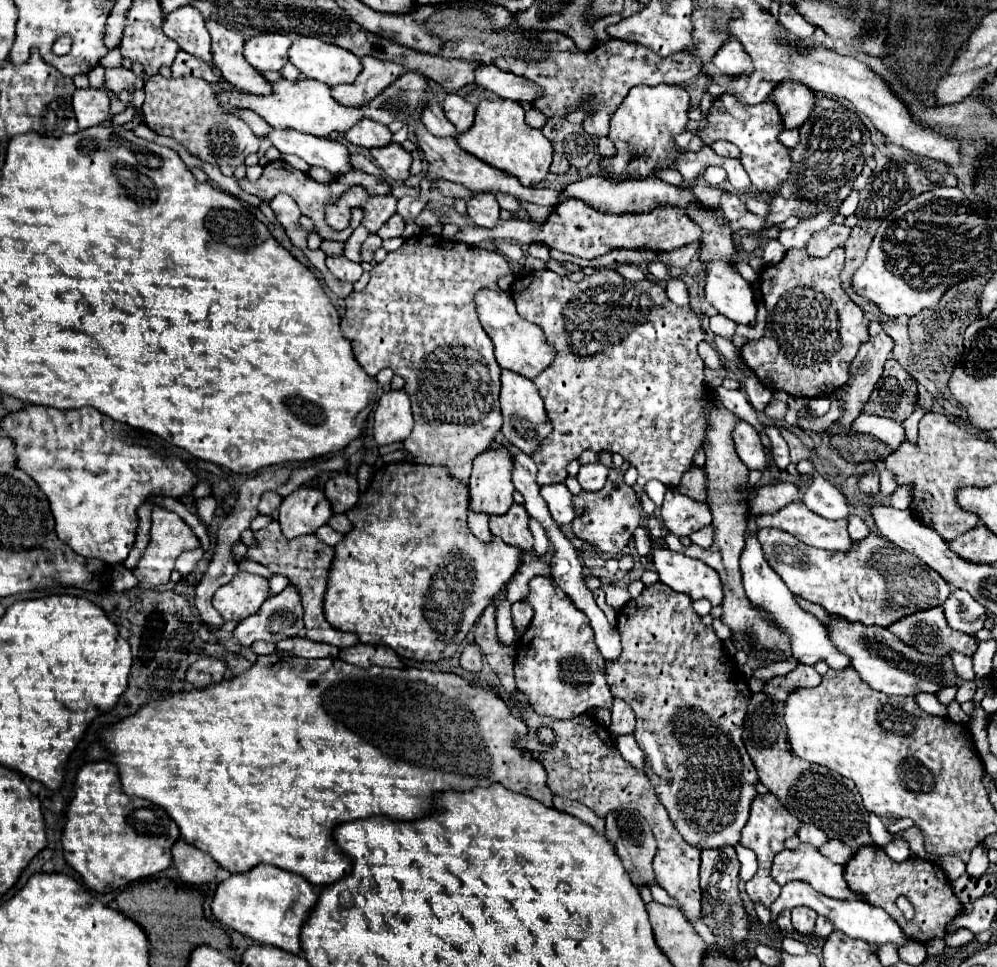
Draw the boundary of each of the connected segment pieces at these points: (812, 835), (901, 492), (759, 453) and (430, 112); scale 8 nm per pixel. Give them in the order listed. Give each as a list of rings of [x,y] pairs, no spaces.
[[[801,824],[801,826],[797,828],[797,836],[799,836],[799,840],[805,842],[805,844],[813,844],[813,846],[817,844],[817,848],[821,848],[823,842],[829,840],[827,834],[825,834],[823,830],[819,830],[817,826],[813,826],[813,824]]]
[[[901,484],[901,486],[891,494],[891,506],[899,508],[899,510],[907,510],[907,508],[911,506],[911,500],[913,500],[913,496],[911,496],[911,486],[905,486],[905,484]]]
[[[745,422],[735,424],[733,440],[735,440],[735,452],[737,452],[737,456],[741,458],[741,462],[747,468],[751,468],[751,470],[765,470],[767,454],[765,454],[765,448],[763,448],[761,438],[755,432],[755,428],[751,428]]]
[[[429,100],[427,104],[425,104],[425,108],[423,108],[423,112],[421,112],[421,120],[423,120],[423,124],[435,134],[435,136],[457,136],[457,130],[455,130],[455,126],[453,124],[449,124],[449,120],[445,118],[445,114],[443,114],[443,108],[437,104],[437,102],[433,102],[433,100]]]

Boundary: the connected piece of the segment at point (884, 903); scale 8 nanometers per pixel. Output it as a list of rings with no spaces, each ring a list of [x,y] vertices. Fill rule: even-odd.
[[[863,846],[847,862],[845,880],[853,892],[859,892],[859,896],[863,896],[863,900],[867,900],[867,904],[875,904],[875,906],[883,908],[887,914],[891,914],[891,918],[899,924],[899,928],[903,928],[903,932],[907,932],[907,936],[915,936],[915,942],[921,942],[921,944],[925,944],[933,938],[945,938],[947,924],[955,916],[959,916],[963,910],[963,904],[953,894],[951,884],[949,884],[945,872],[941,870],[941,866],[931,860],[925,860],[925,858],[909,856],[903,862],[893,862],[881,848]],[[899,896],[905,896],[913,904],[915,916],[911,920],[907,920],[903,916],[903,912],[897,908],[895,900]]]

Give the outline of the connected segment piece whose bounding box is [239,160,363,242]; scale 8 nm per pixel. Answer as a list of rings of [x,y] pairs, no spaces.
[[[283,160],[269,162],[269,164],[263,168],[263,176],[261,176],[257,182],[251,182],[251,180],[239,180],[239,186],[241,186],[245,192],[249,192],[249,194],[259,196],[261,200],[271,200],[273,196],[277,196],[277,194],[281,194],[281,192],[283,192],[283,194],[289,194],[289,196],[297,202],[297,206],[301,208],[301,212],[313,220],[317,234],[319,234],[321,238],[325,238],[325,240],[329,238],[329,240],[345,242],[345,240],[351,236],[351,232],[361,224],[361,218],[363,218],[363,210],[361,210],[361,208],[355,208],[353,218],[351,218],[351,224],[349,224],[347,230],[343,230],[343,232],[335,232],[335,230],[331,230],[331,228],[327,226],[327,222],[325,222],[323,208],[325,208],[325,204],[327,204],[329,198],[337,198],[337,196],[341,196],[349,186],[343,186],[341,182],[319,184],[319,182],[315,182],[313,178],[309,178],[307,174],[303,174],[303,172],[295,170],[293,166],[289,166],[287,162],[283,162]]]

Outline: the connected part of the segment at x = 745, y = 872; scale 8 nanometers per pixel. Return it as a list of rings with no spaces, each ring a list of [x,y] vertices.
[[[739,844],[739,848],[735,848],[735,850],[737,850],[739,864],[741,864],[739,878],[747,882],[747,880],[751,880],[751,878],[755,876],[755,872],[757,872],[757,856],[755,856],[755,852],[753,852],[753,850],[743,848],[741,844]]]

